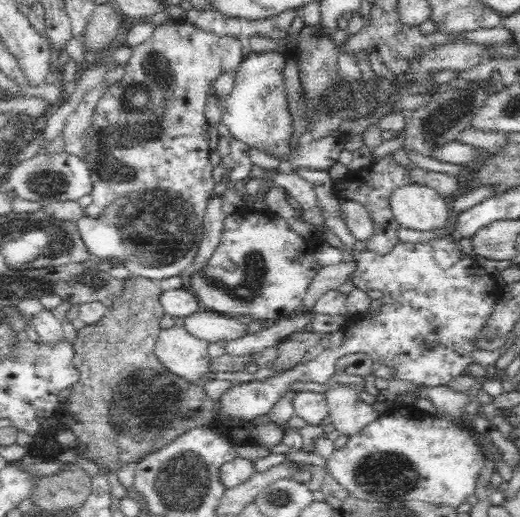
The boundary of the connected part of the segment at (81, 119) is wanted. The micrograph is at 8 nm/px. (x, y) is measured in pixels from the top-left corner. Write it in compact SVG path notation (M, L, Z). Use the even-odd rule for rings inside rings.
M97 86L91 91L86 91L75 111L67 116L62 133L66 143L66 152L73 153L78 157L83 156L83 135L90 124L90 116L94 112L94 106L104 91L106 91L105 86Z

